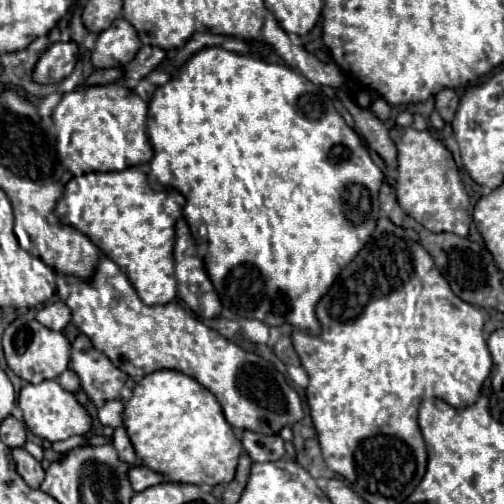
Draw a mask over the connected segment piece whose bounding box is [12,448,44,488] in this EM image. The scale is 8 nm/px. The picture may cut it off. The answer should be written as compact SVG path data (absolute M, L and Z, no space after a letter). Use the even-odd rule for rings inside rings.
M12 450L12 456L16 460L16 468L20 472L20 476L26 480L26 484L30 488L40 488L42 480L44 480L44 468L40 466L38 460L34 460L26 450Z

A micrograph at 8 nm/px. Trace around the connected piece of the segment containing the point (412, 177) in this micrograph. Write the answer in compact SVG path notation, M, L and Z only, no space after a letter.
M394 126L390 138L398 148L398 186L396 200L402 210L430 232L452 232L462 238L470 228L470 198L458 174L458 166L450 150L430 132Z

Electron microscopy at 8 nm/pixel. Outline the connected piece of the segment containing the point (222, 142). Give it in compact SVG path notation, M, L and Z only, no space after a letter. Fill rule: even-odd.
M210 46L196 52L182 66L176 80L170 80L164 86L156 88L148 108L148 136L154 146L154 158L150 162L150 186L157 191L163 186L172 188L186 198L183 208L184 217L199 245L198 256L203 260L205 270L218 292L222 306L246 320L260 320L268 326L282 326L288 322L288 324L296 324L296 328L304 330L310 336L318 336L320 322L314 312L316 304L334 284L342 268L346 268L352 262L352 258L362 250L362 246L372 236L380 214L378 192L384 182L382 170L372 162L370 154L366 152L356 132L336 112L332 100L320 90L320 86L312 84L298 70L292 70L284 64L272 64L258 58L240 56L220 46Z

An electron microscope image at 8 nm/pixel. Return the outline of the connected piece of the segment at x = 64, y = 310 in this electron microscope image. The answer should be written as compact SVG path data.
M60 300L54 304L48 304L36 312L36 320L40 324L44 324L46 328L52 328L52 330L64 330L68 326L70 318L72 318L70 308Z

